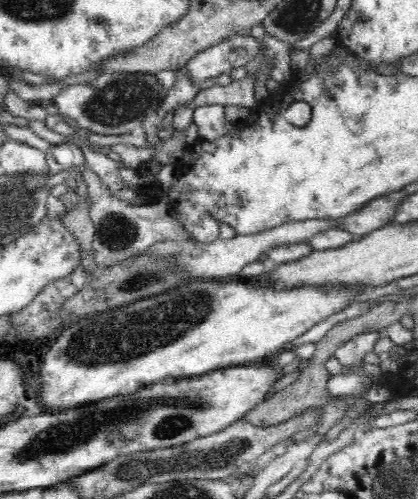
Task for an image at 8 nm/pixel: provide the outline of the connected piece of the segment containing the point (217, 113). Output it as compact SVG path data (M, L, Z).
M219 104L194 107L193 121L199 126L200 138L207 140L222 137L225 133L230 133L235 126L235 123L226 120L224 106Z

